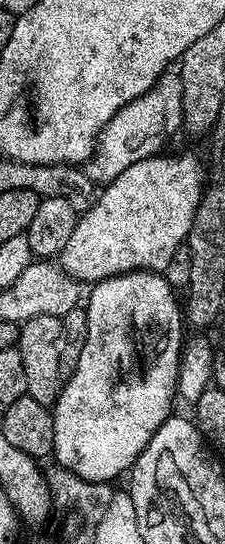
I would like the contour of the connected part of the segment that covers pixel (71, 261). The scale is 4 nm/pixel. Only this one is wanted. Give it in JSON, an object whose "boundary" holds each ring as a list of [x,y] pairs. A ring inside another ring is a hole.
{"boundary":[[[191,152],[180,156],[160,154],[141,162],[133,162],[129,170],[121,170],[111,184],[94,197],[93,203],[80,215],[69,242],[60,250],[57,264],[78,282],[98,282],[120,276],[126,272],[157,272],[162,274],[173,258],[173,250],[184,244],[193,226],[197,206],[205,187],[205,164]]]}

